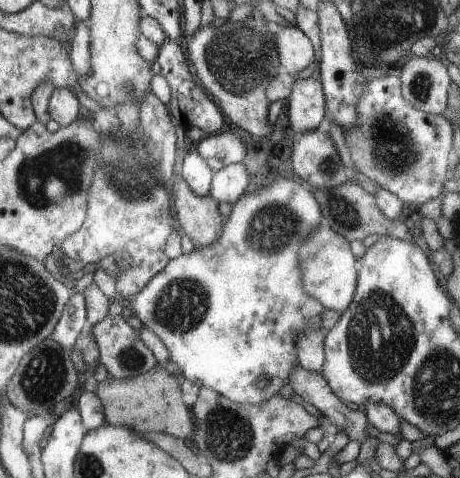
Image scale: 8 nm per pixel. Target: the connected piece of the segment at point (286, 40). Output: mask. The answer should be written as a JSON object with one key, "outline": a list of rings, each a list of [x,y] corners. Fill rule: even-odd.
{"outline":[[[297,26],[280,29],[274,34],[279,62],[283,73],[297,75],[314,61],[318,61],[318,53],[308,38]]]}

